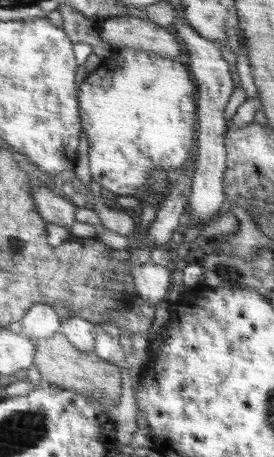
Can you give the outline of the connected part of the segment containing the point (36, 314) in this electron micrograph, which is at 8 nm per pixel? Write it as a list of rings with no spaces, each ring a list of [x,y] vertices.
[[[37,303],[21,319],[21,333],[29,338],[49,338],[59,331],[61,322],[56,310],[48,304]]]

